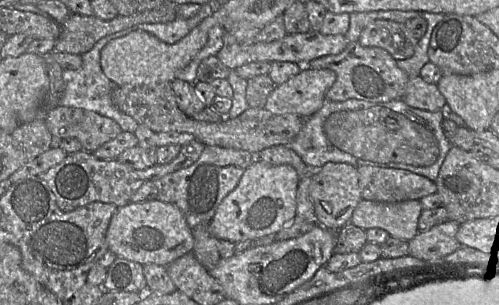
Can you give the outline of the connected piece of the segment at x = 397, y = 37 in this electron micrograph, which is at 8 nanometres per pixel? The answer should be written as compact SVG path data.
M382 19L369 23L358 42L363 47L382 48L399 61L413 56L419 39L404 23Z

